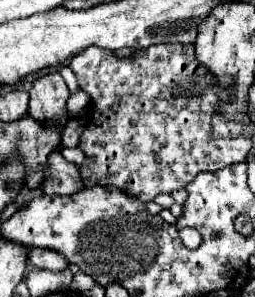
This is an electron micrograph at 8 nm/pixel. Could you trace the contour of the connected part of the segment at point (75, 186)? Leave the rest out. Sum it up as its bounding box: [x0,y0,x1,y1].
[43,151,85,195]

